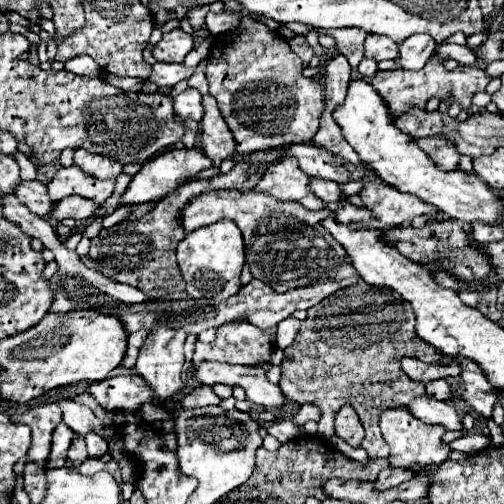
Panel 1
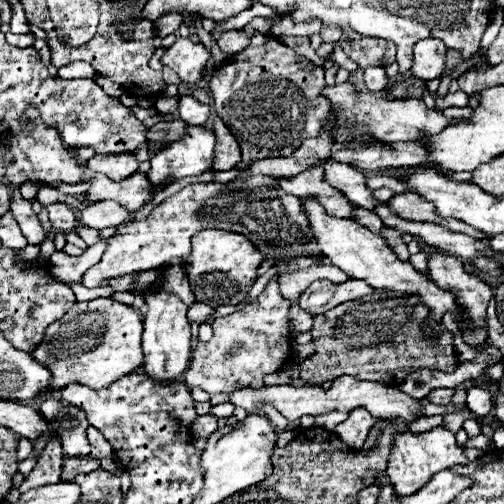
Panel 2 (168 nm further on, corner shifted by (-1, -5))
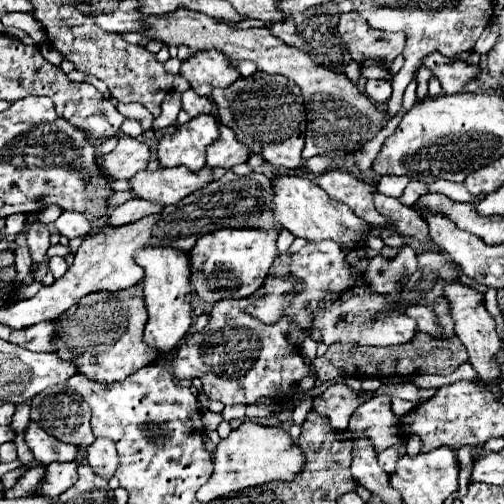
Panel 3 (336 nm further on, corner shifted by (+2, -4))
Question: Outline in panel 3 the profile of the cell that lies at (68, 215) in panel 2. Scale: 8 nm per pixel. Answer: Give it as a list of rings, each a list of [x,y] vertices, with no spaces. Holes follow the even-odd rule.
[[[63,211],[59,215],[59,219],[55,221],[55,229],[61,235],[67,235],[69,239],[77,237],[77,235],[89,235],[91,233],[91,223],[87,221],[85,215],[75,213],[75,211]]]

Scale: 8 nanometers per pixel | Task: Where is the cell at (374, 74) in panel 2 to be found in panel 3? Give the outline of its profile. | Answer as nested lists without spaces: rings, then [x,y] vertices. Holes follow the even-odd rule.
[[[369,79],[365,85],[365,93],[369,99],[377,103],[385,103],[391,97],[391,85],[387,79]]]

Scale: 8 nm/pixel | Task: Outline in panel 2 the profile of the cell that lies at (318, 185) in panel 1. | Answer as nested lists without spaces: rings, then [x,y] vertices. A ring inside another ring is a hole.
[[[356,208],[356,222],[364,224],[370,232],[376,232],[378,236],[382,234],[384,224],[382,224],[382,220],[380,220],[374,212],[368,212],[368,210],[364,210],[364,208]]]

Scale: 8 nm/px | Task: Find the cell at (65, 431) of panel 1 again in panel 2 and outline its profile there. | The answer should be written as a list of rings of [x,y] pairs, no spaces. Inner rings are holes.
[[[52,440],[52,444],[46,444],[46,448],[42,450],[42,454],[38,458],[36,468],[32,470],[30,476],[24,478],[24,482],[18,490],[26,492],[30,488],[56,484],[56,480],[60,480],[62,462],[64,462],[64,454],[62,454],[62,448],[60,448],[60,440]]]

